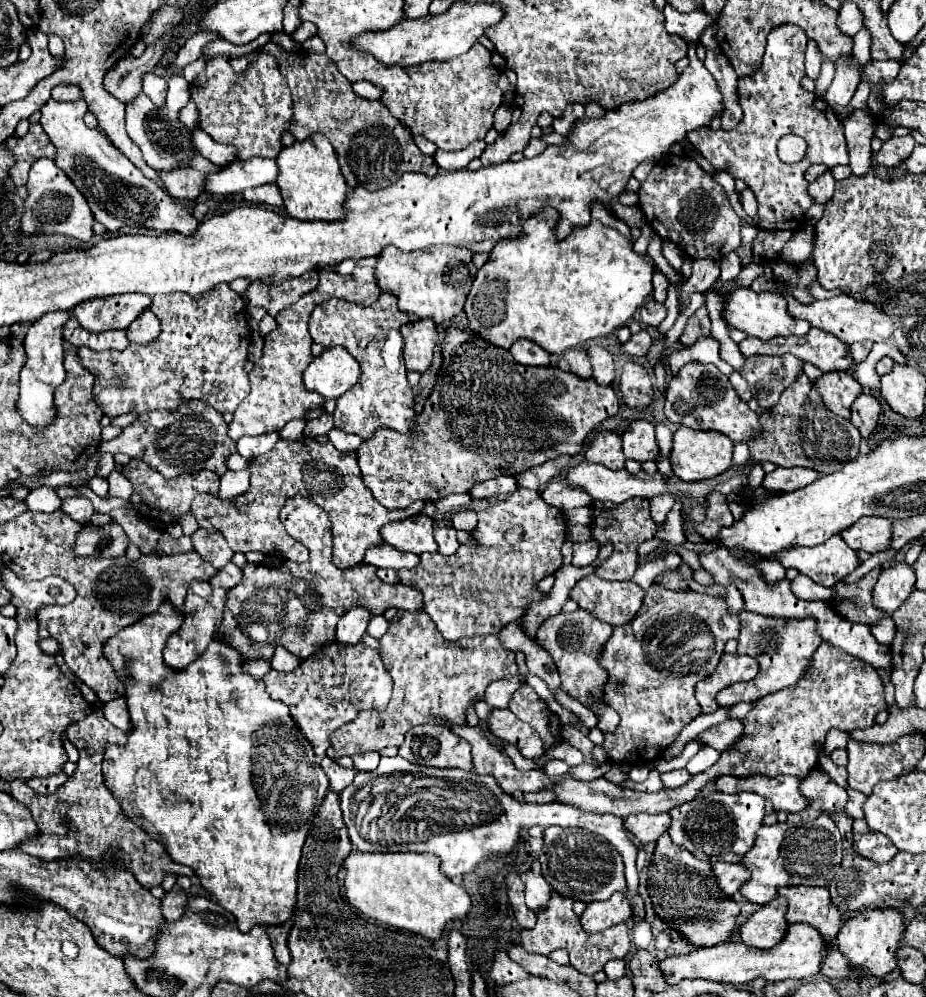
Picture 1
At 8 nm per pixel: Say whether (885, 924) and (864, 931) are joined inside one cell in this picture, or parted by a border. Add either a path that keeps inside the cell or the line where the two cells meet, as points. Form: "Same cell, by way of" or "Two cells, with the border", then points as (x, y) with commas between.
Same cell, by way of (882, 922)

